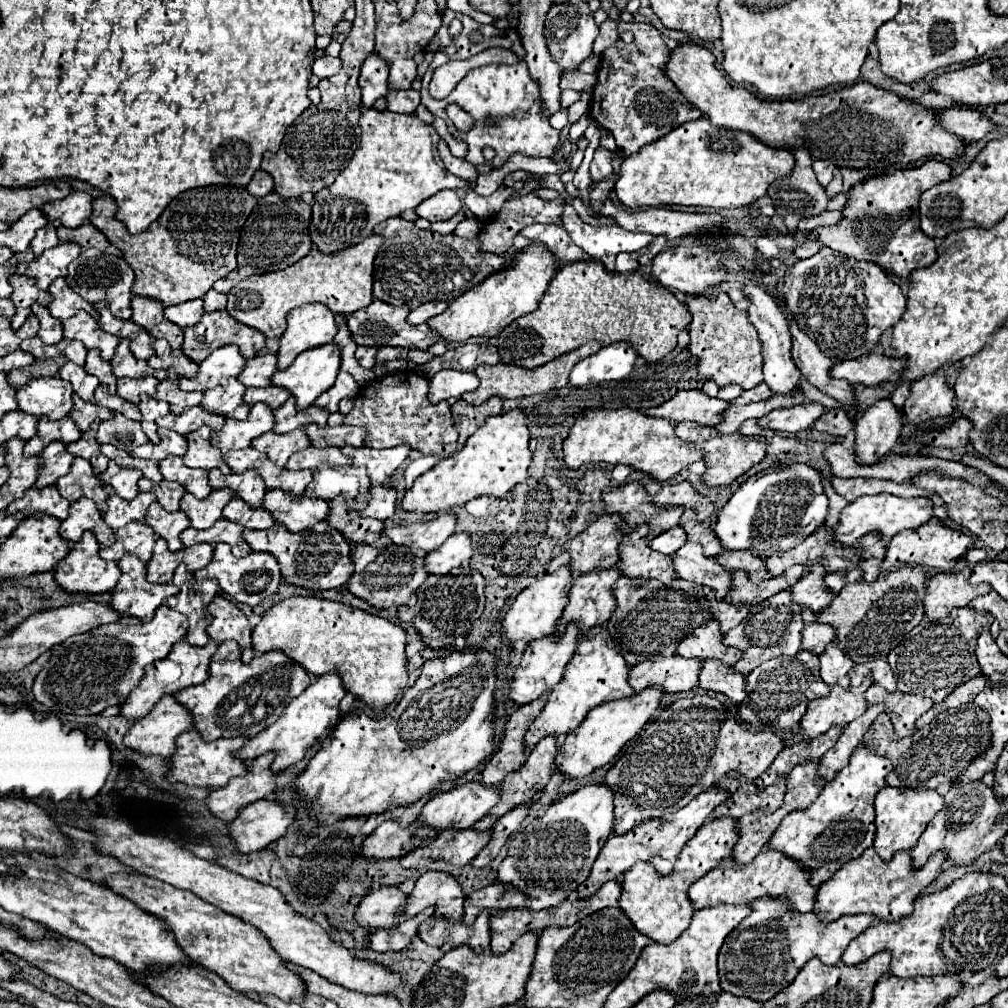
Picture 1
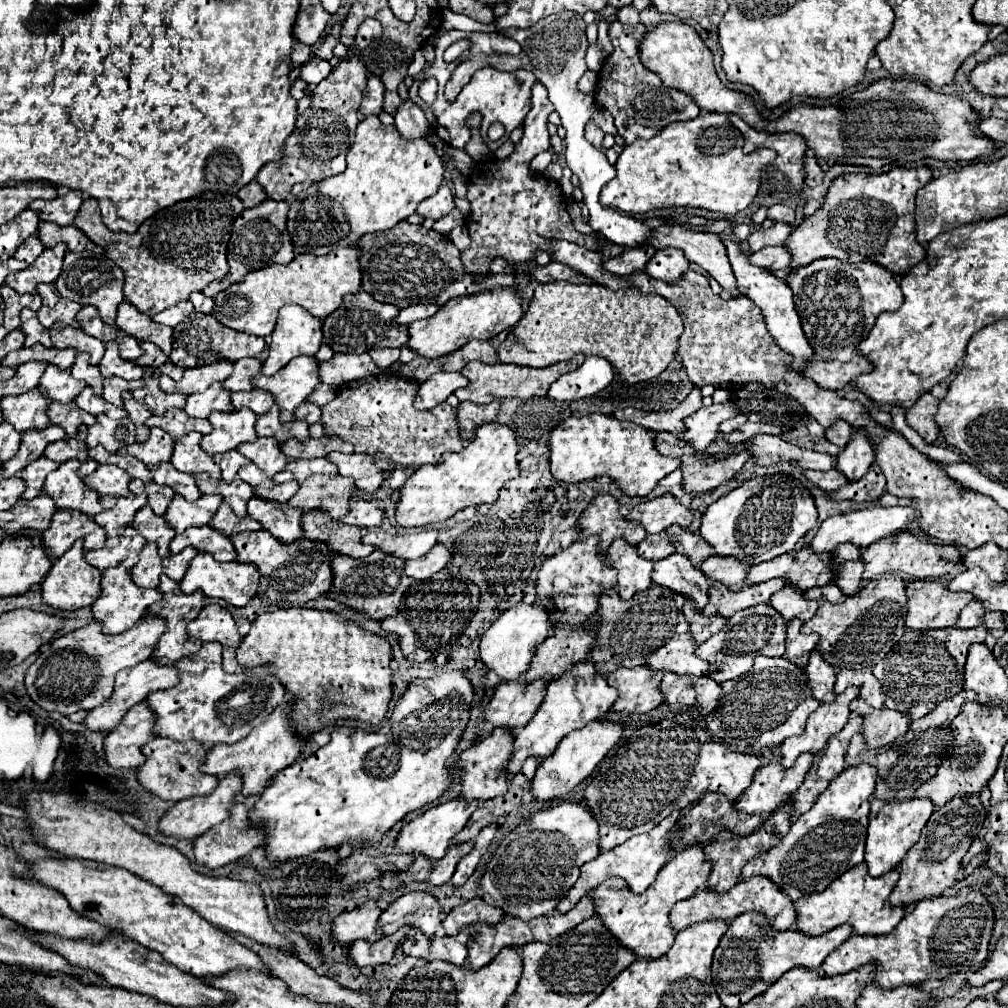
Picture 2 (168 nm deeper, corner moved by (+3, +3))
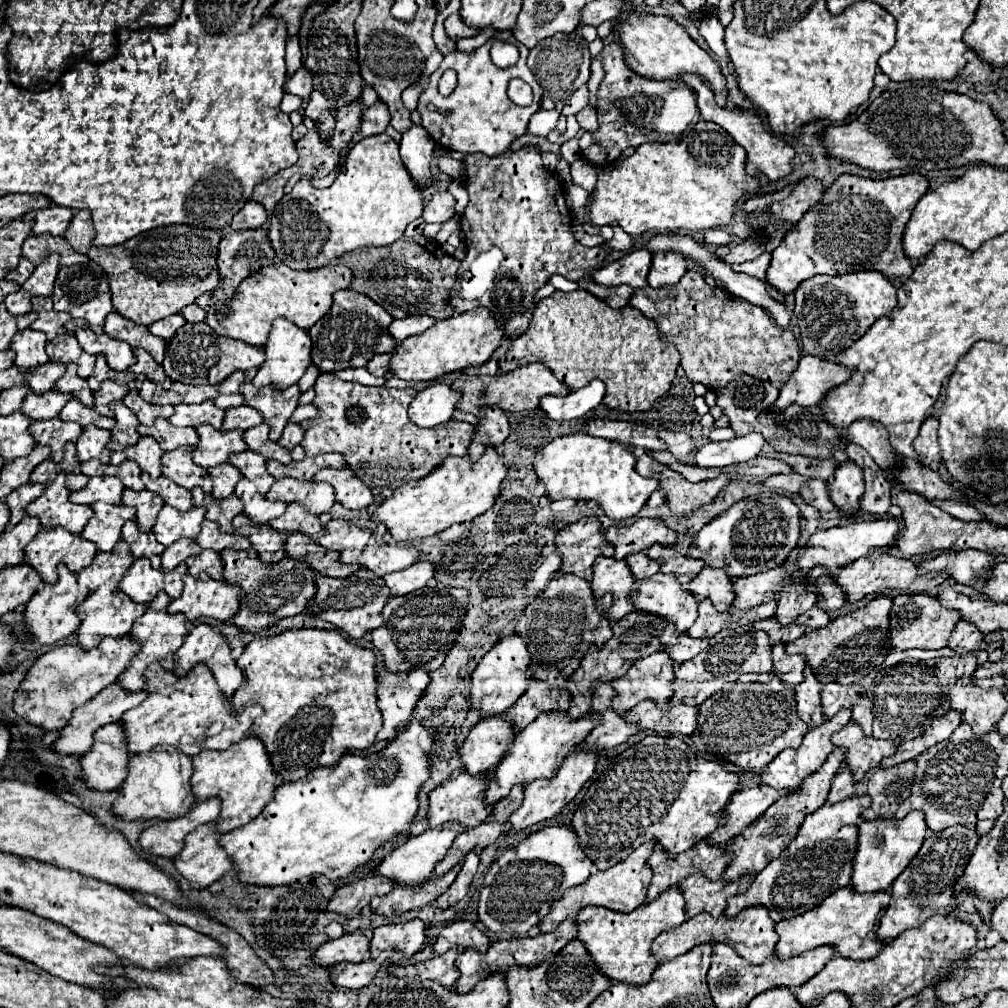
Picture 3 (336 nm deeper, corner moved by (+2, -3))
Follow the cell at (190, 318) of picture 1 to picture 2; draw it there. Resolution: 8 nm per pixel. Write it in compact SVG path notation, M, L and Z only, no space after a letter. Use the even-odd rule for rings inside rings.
M186 300L186 302L178 302L178 304L174 304L174 306L170 306L170 308L162 310L162 312L158 312L156 316L152 316L152 320L158 322L158 324L164 324L164 326L174 328L174 326L176 326L178 322L182 322L192 310L194 310L194 308L192 308L190 302Z

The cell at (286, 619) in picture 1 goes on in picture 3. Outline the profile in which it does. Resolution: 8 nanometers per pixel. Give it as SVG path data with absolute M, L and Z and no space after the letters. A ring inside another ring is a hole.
M291 628L291 630L283 630L281 634L275 634L275 636L269 636L269 638L255 638L255 640L251 640L247 644L247 648L243 650L243 654L237 660L237 666L243 670L243 684L231 696L231 706L233 708L241 708L243 704L257 702L257 704L261 704L265 708L265 714L259 720L255 720L255 728L251 728L251 734L259 736L265 742L267 752L271 752L271 762L275 764L277 774L283 776L283 782L299 780L299 778L307 776L309 770L313 770L317 766L331 766L331 764L335 764L339 760L341 754L367 750L375 742L375 736L377 736L377 732L381 730L381 724L383 724L383 716L381 716L381 710L377 706L377 672L375 672L375 664L377 664L377 656L375 656L373 650L361 648L361 646L345 640L339 630Z

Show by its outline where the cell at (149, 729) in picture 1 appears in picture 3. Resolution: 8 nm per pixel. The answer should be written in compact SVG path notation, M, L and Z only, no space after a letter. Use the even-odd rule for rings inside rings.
M113 722L107 724L103 728L99 728L95 732L95 744L91 746L91 750L81 758L81 766L83 766L83 776L89 788L93 790L117 790L121 788L121 784L127 778L127 766L129 766L129 758L131 752L127 752L127 736L125 736L125 728L121 722Z

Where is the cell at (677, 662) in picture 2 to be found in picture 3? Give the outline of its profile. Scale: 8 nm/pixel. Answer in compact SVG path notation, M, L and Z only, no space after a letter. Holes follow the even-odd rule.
M655 652L647 658L637 660L629 668L627 676L611 682L611 686L617 690L613 708L625 714L645 698L653 698L663 704L663 700L673 696L673 684L675 664L671 662L669 652Z

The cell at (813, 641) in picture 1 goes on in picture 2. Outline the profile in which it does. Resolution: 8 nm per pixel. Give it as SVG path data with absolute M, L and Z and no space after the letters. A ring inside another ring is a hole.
M790 620L788 630L786 630L786 658L790 662L796 662L796 666L806 666L810 652L818 646L818 636L816 634L802 634L800 632L802 622L800 620Z

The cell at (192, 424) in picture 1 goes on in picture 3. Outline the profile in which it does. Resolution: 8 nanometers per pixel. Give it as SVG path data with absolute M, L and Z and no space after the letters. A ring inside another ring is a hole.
M157 418L151 426L139 424L137 432L141 436L153 436L165 452L175 450L177 446L197 446L199 444L199 434L193 426L177 428L165 418Z

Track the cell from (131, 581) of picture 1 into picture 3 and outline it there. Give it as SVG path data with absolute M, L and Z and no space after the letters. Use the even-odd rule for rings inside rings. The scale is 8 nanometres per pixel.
M101 590L91 592L79 604L79 618L81 618L81 626L77 630L79 632L79 646L89 650L89 648L95 648L105 636L125 636L125 634L129 634L135 618L141 616L145 610L147 610L147 604L133 602L121 590L113 590L113 592L107 592L107 594L103 594Z

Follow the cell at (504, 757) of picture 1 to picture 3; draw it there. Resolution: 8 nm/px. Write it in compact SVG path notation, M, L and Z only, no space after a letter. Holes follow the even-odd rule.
M459 770L457 778L447 778L429 794L429 826L435 828L443 822L461 822L463 826L471 828L481 824L493 810L493 806L487 804L483 796L483 792L487 790L487 784L489 784L487 772L473 776L465 770Z

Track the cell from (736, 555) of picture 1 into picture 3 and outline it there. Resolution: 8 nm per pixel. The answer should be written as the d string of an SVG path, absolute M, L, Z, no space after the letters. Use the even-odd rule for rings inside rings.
M703 568L689 584L685 584L689 592L695 592L699 600L711 598L713 606L719 612L725 612L733 602L735 602L735 592L733 592L733 582L727 576L727 572L719 568Z

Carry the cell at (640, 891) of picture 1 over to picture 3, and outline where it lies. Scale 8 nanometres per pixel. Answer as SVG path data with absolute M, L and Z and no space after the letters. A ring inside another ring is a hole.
M671 886L659 894L659 898L645 902L633 912L615 912L603 906L589 906L577 914L579 932L577 938L587 944L595 964L605 972L605 976L617 982L645 984L651 980L651 974L657 968L657 958L651 952L651 944L659 932L669 930L685 922L689 916L685 912L685 898L679 886Z

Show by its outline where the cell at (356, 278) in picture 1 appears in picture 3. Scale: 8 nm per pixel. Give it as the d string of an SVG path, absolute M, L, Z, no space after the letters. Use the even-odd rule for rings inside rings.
M271 264L261 268L259 274L247 276L229 300L221 300L207 310L207 324L221 336L237 338L253 346L267 342L271 324L277 316L285 316L299 328L309 330L331 310L331 298L335 290L351 288L353 272L343 264L329 264L317 270L291 270L283 264Z

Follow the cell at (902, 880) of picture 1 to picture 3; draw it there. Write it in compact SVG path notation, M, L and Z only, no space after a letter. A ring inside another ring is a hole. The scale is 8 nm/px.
M853 886L839 888L839 892L833 892L827 900L823 900L811 912L777 922L775 932L779 934L779 942L775 952L779 954L779 958L789 958L823 944L831 944L841 956L855 958L855 960L873 958L883 948L883 942L877 936L877 924L889 902L891 902L889 892L861 894Z

